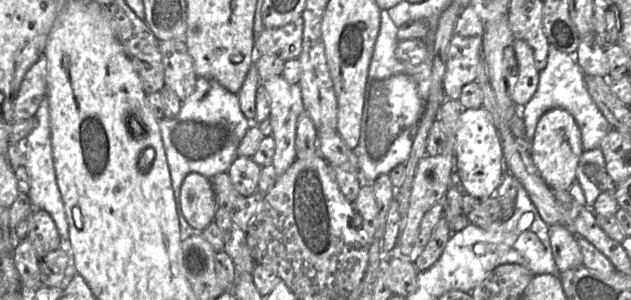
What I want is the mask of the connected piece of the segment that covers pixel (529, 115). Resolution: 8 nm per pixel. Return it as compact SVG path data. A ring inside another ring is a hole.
M549 43L547 64L543 71L540 72L536 92L530 101L520 110L525 124L526 140L529 144L532 143L540 117L553 108L562 108L568 111L581 131L583 153L581 154L578 167L576 168L575 179L583 190L586 199L586 207L592 209L601 190L587 177L583 168L589 163L597 164L602 172L606 172L605 159L599 146L601 140L612 127L591 98L584 82L584 74L575 56L561 52Z

